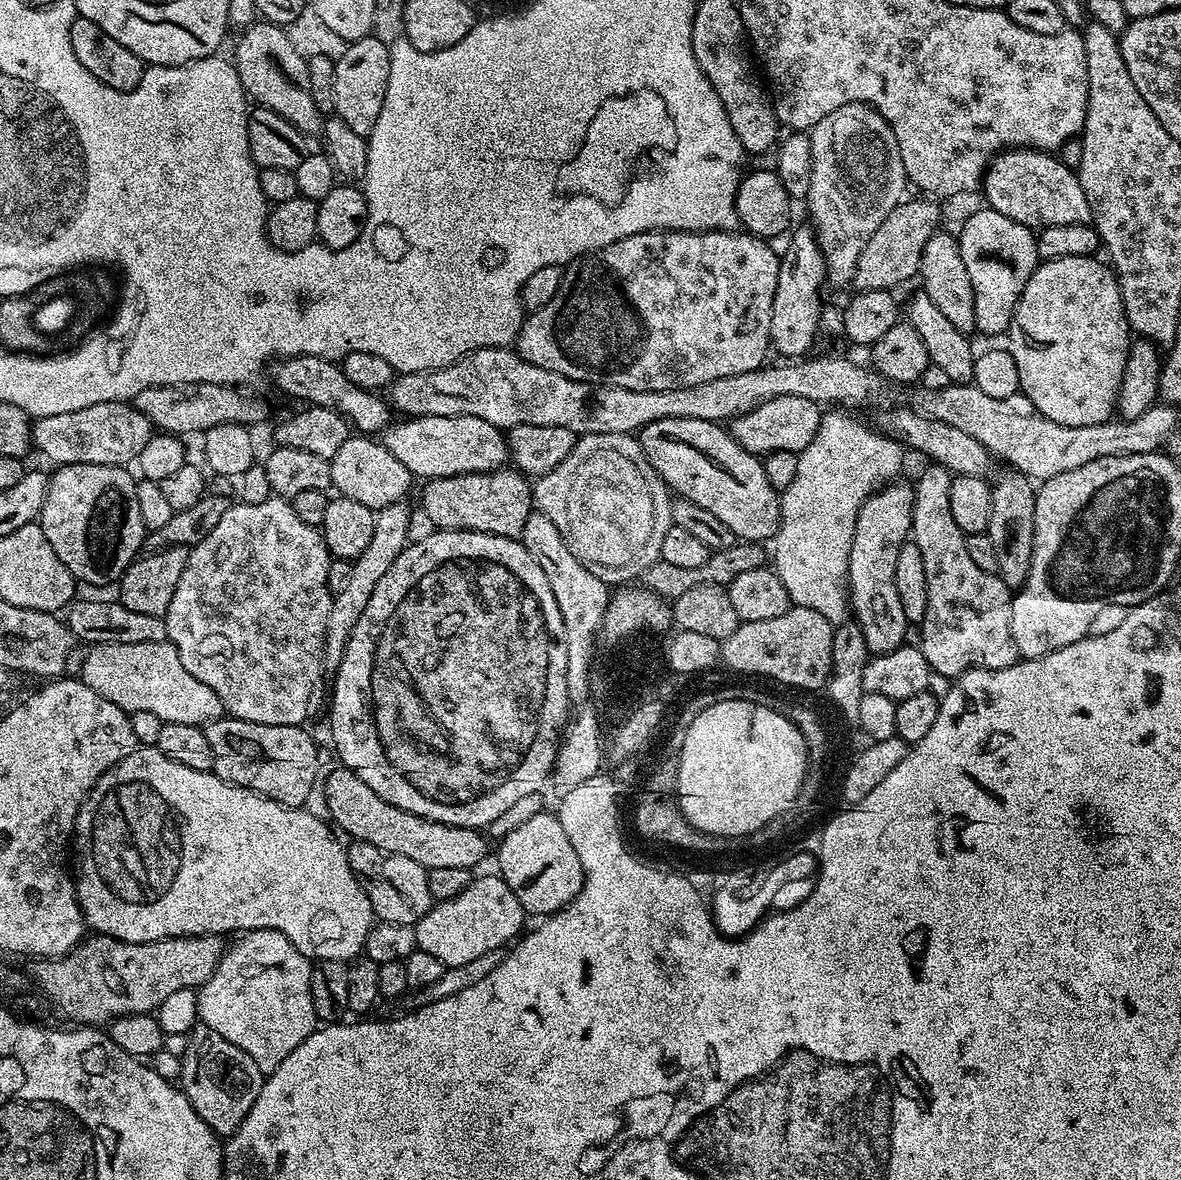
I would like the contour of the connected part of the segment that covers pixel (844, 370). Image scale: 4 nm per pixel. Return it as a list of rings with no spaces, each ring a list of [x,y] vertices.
[[[511,347],[483,348],[482,350],[474,350],[470,354],[460,357],[459,360],[454,361],[453,364],[445,368],[432,368],[429,372],[405,372],[397,375],[386,389],[386,399],[397,413],[403,414],[408,418],[414,416],[473,416],[474,418],[482,418],[486,422],[498,426],[501,430],[507,430],[514,426],[522,426],[523,424],[529,424],[530,426],[566,426],[566,430],[570,430],[576,433],[577,437],[581,437],[586,434],[622,434],[623,432],[636,434],[650,422],[661,420],[662,418],[702,418],[703,420],[714,420],[717,422],[731,422],[735,420],[736,417],[746,414],[750,410],[754,410],[762,402],[766,402],[770,398],[778,398],[779,396],[810,398],[814,403],[821,406],[848,406],[844,404],[850,404],[854,408],[864,408],[867,404],[880,404],[887,398],[888,388],[890,389],[889,381],[885,380],[884,377],[880,376],[871,367],[865,366],[865,368],[863,368],[862,365],[855,364],[854,361],[847,360],[844,356],[818,356],[814,360],[812,359],[813,358],[796,358],[791,362],[776,362],[780,364],[774,365],[773,368],[761,366],[750,370],[746,374],[734,374],[730,378],[718,378],[714,382],[702,382],[698,386],[686,386],[678,390],[626,390],[625,388],[616,388],[612,384],[586,384],[583,380],[566,378],[554,370],[542,370],[542,366],[534,366],[534,362],[526,362],[523,360],[519,352],[513,350]]]

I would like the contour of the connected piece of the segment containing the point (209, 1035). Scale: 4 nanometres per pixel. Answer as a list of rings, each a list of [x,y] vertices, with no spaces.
[[[197,1023],[187,1035],[188,1045],[186,1054],[181,1056],[178,1087],[217,1136],[227,1138],[240,1129],[246,1114],[250,1114],[250,1106],[254,1106],[264,1085],[265,1073],[258,1070],[258,1062],[254,1062],[250,1054],[238,1050],[234,1042],[226,1042],[226,1038],[210,1030],[210,1026]]]

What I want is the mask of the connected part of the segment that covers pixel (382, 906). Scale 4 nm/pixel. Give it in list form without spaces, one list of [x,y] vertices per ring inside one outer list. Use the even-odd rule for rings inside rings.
[[[352,840],[346,851],[352,873],[360,877],[360,885],[370,898],[377,921],[415,926],[432,909],[434,901],[428,885],[428,869],[414,862],[414,858],[383,852],[378,846],[370,846],[370,842],[362,840]]]

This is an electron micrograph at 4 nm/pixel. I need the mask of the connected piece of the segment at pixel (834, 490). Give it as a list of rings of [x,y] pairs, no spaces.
[[[825,411],[814,442],[798,454],[798,474],[779,493],[780,528],[774,537],[776,549],[770,552],[774,570],[793,605],[818,610],[822,618],[833,622],[846,616],[848,555],[858,510],[877,488],[899,477],[896,475],[906,455],[899,440],[867,428],[860,420],[851,420],[844,412]]]

